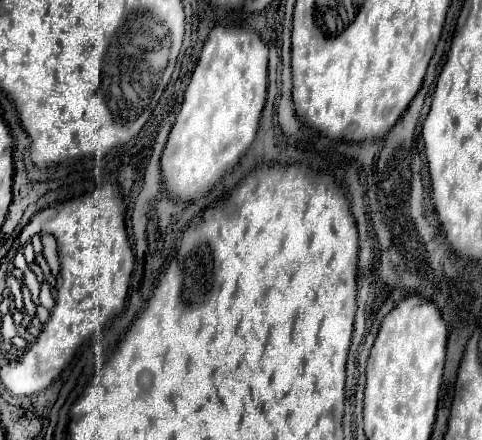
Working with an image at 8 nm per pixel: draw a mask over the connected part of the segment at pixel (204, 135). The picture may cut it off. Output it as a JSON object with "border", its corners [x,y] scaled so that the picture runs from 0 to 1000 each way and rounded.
{"border":[[[446,57],[421,102],[409,152],[396,170],[396,184],[384,207],[384,225],[367,257],[363,284],[351,302],[351,320],[342,330],[334,380],[338,411],[346,416],[346,434],[367,452],[405,452],[417,439],[434,434],[471,384],[483,384],[496,370],[496,357],[517,339],[529,316],[541,248],[554,220],[554,107],[541,84],[525,66],[504,61],[459,61]]]}

